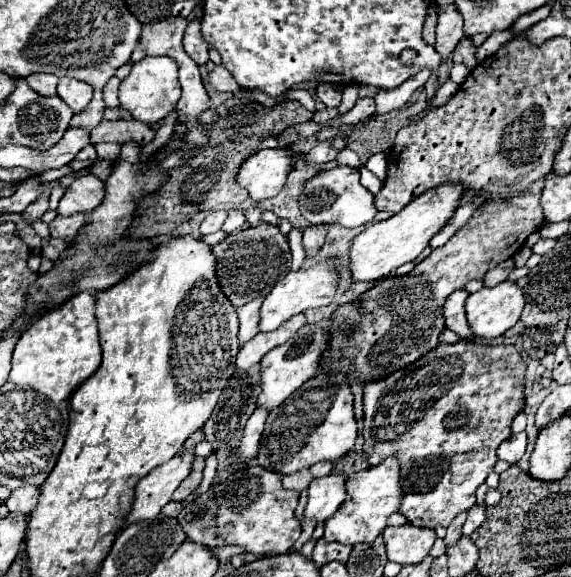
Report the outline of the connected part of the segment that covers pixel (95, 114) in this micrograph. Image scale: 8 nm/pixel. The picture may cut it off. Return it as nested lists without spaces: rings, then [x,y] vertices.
[[[97,90],[97,92],[93,94],[93,100],[89,102],[87,110],[81,112],[81,114],[75,114],[75,118],[71,120],[69,126],[71,126],[71,128],[85,128],[85,130],[95,128],[95,126],[101,122],[101,118],[103,118],[103,108],[105,108],[103,96],[101,96],[101,90]]]

